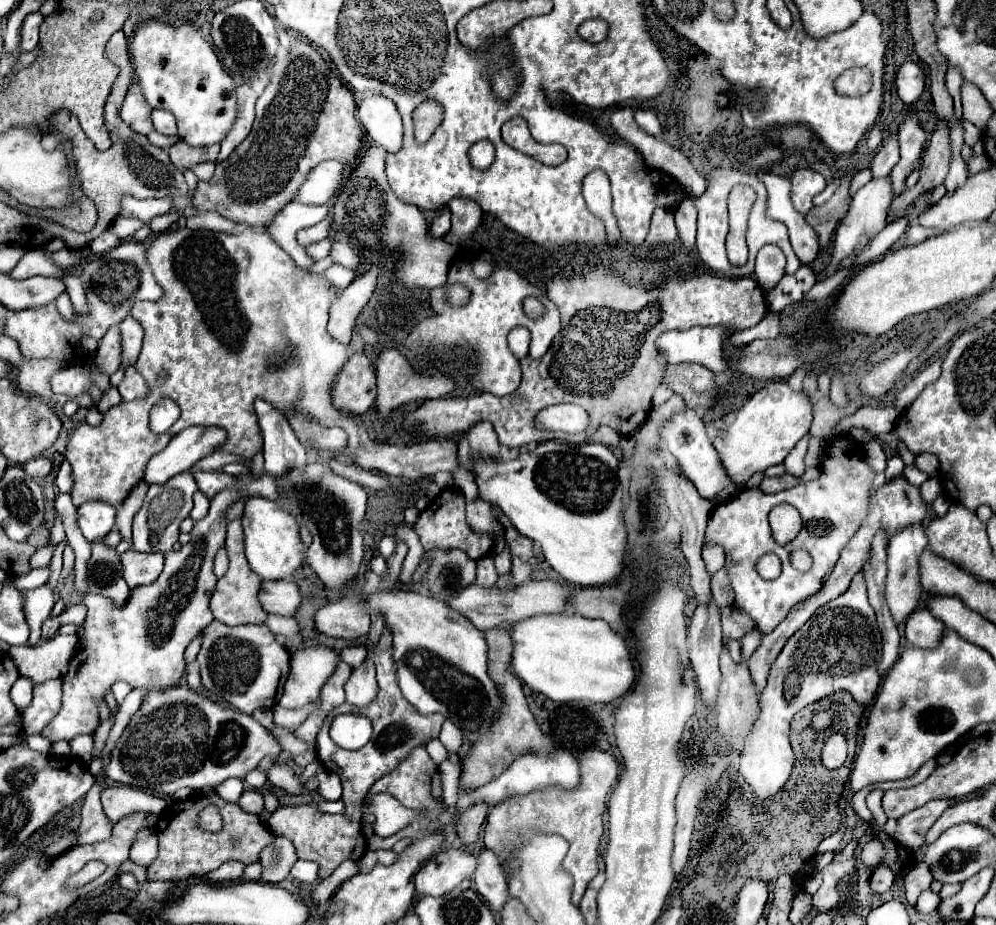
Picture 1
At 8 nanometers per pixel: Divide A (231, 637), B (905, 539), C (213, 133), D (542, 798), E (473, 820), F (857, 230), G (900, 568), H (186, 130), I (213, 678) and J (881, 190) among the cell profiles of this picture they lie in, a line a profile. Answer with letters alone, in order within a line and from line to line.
A I
B G
C H
D
E
F J

